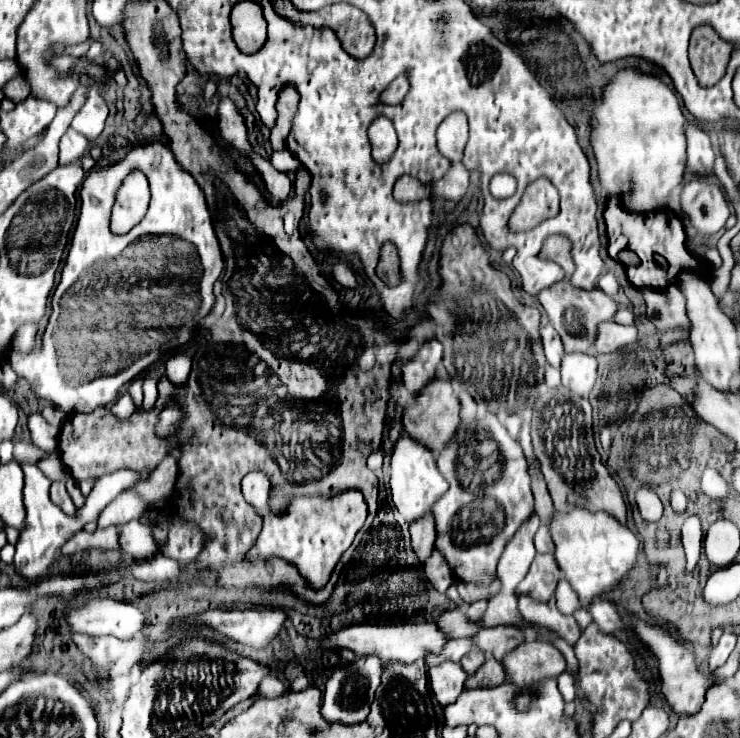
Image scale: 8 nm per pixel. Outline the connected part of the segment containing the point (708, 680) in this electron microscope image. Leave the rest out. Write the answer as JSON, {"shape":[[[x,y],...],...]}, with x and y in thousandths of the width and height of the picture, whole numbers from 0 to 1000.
{"shape":[[[858,840],[858,856],[864,859],[864,864],[877,875],[880,886],[888,894],[888,905],[893,913],[893,935],[901,946],[901,951],[907,954],[907,959],[912,965],[926,965],[926,967],[939,967],[945,962],[945,957],[950,954],[950,943],[955,938],[958,930],[964,930],[964,919],[961,913],[953,913],[945,908],[945,902],[939,900],[936,883],[931,883],[923,873],[912,870],[893,848],[877,848],[866,840]]]}

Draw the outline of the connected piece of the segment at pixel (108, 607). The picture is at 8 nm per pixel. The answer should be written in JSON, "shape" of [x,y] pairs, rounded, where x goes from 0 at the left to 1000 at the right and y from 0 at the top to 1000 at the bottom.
{"shape":[[[128,810],[112,821],[96,821],[91,827],[91,843],[96,856],[174,867],[191,859],[199,835],[169,813]]]}

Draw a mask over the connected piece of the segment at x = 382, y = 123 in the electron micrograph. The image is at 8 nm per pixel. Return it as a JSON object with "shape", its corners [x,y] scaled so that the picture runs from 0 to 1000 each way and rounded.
{"shape":[[[512,157],[507,163],[507,168],[501,168],[499,173],[499,192],[504,198],[504,217],[507,220],[523,220],[526,211],[534,206],[536,201],[536,184],[534,184],[534,173],[528,168],[526,160]]]}

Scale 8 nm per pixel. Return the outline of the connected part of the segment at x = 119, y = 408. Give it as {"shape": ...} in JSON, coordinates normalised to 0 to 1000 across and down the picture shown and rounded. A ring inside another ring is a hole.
{"shape":[[[172,530],[164,533],[157,545],[150,551],[150,558],[161,569],[169,569],[180,561],[184,556],[184,550]]]}

